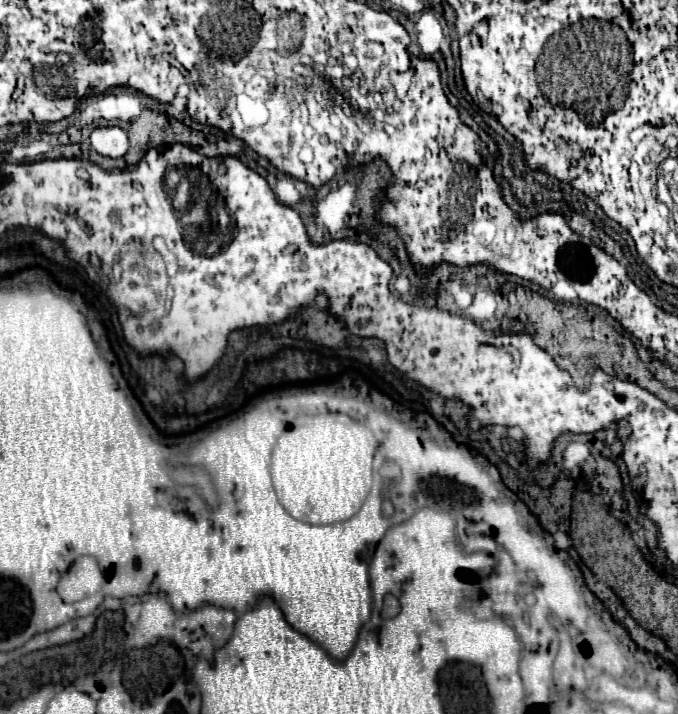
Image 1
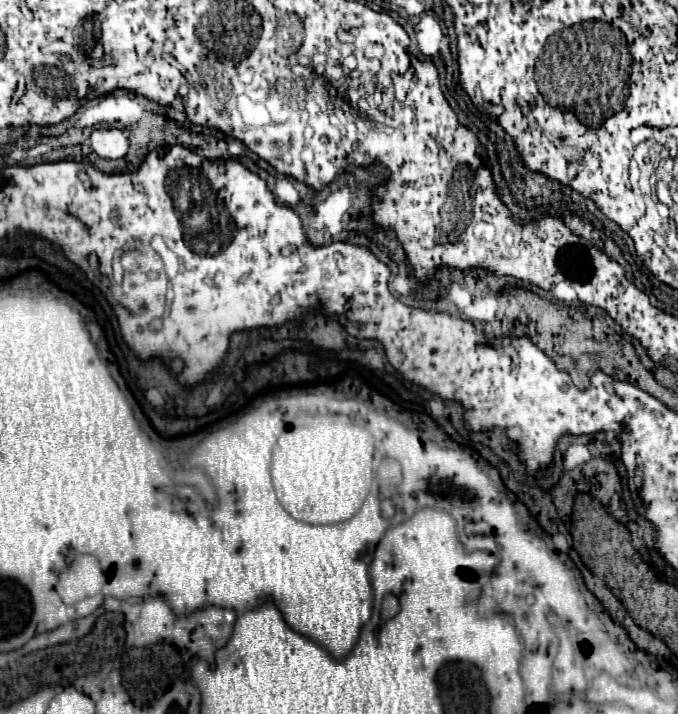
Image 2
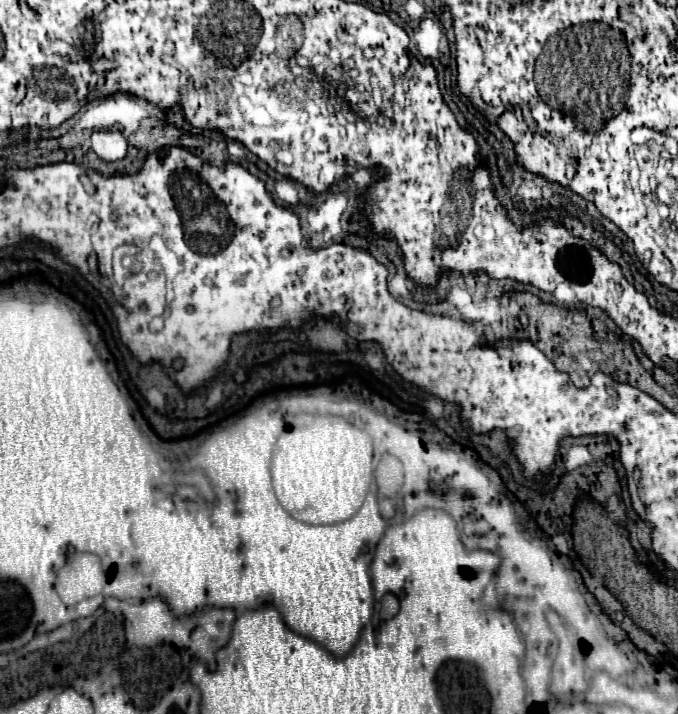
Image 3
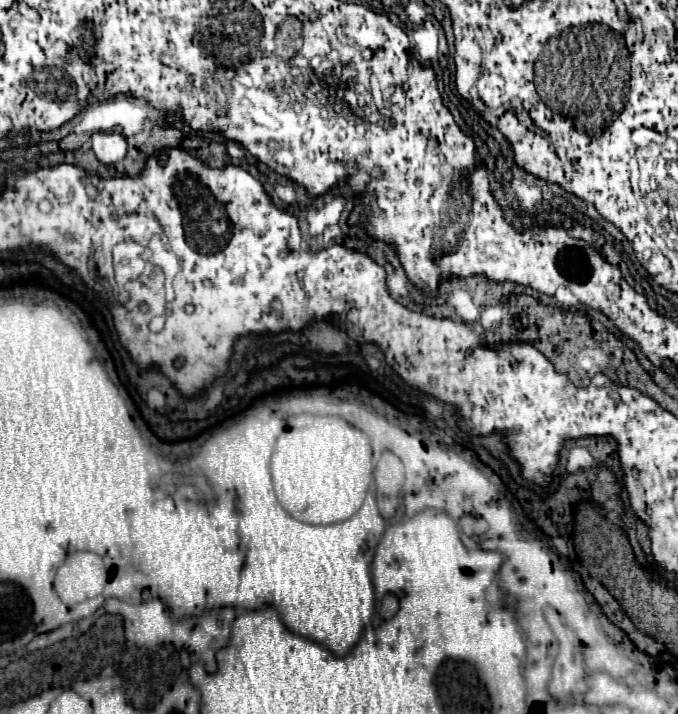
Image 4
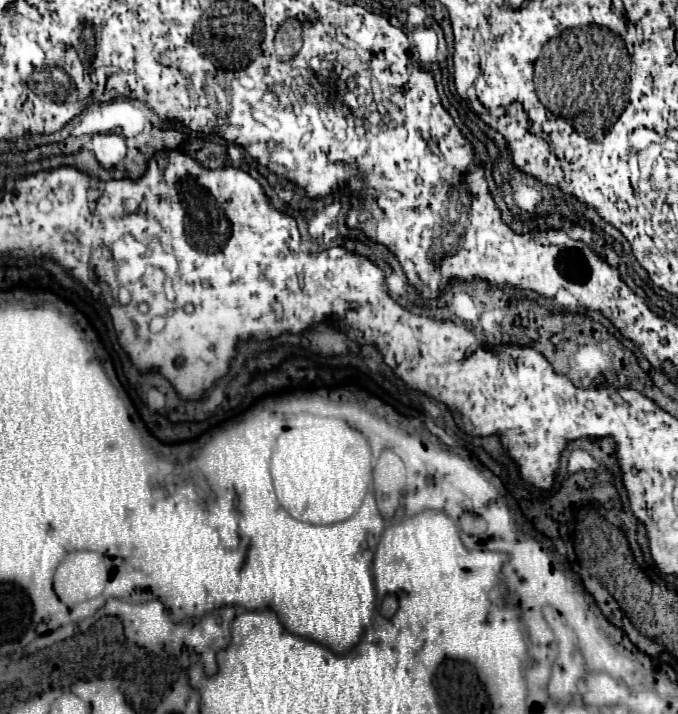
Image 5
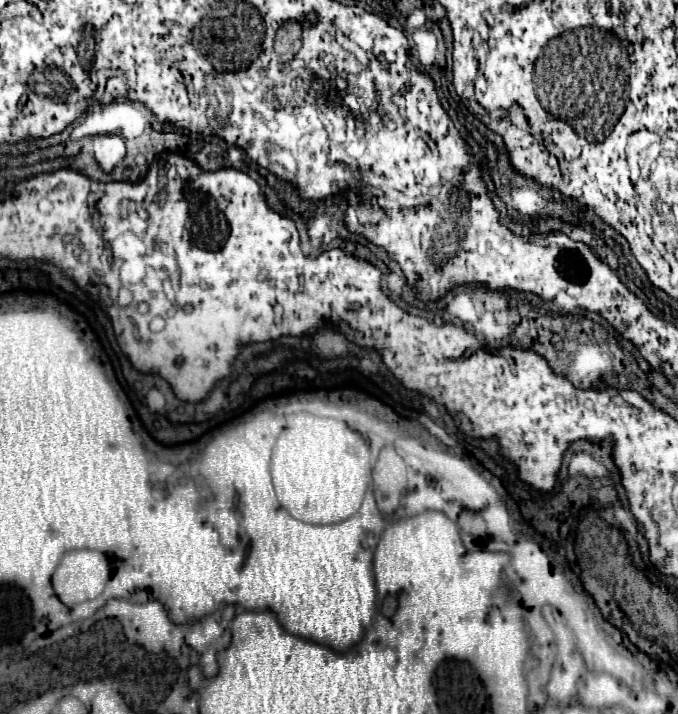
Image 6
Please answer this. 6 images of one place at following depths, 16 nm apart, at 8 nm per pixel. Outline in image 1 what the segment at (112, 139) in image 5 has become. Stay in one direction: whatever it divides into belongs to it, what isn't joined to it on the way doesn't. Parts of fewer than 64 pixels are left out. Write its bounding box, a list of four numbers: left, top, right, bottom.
[90,128,128,158]

